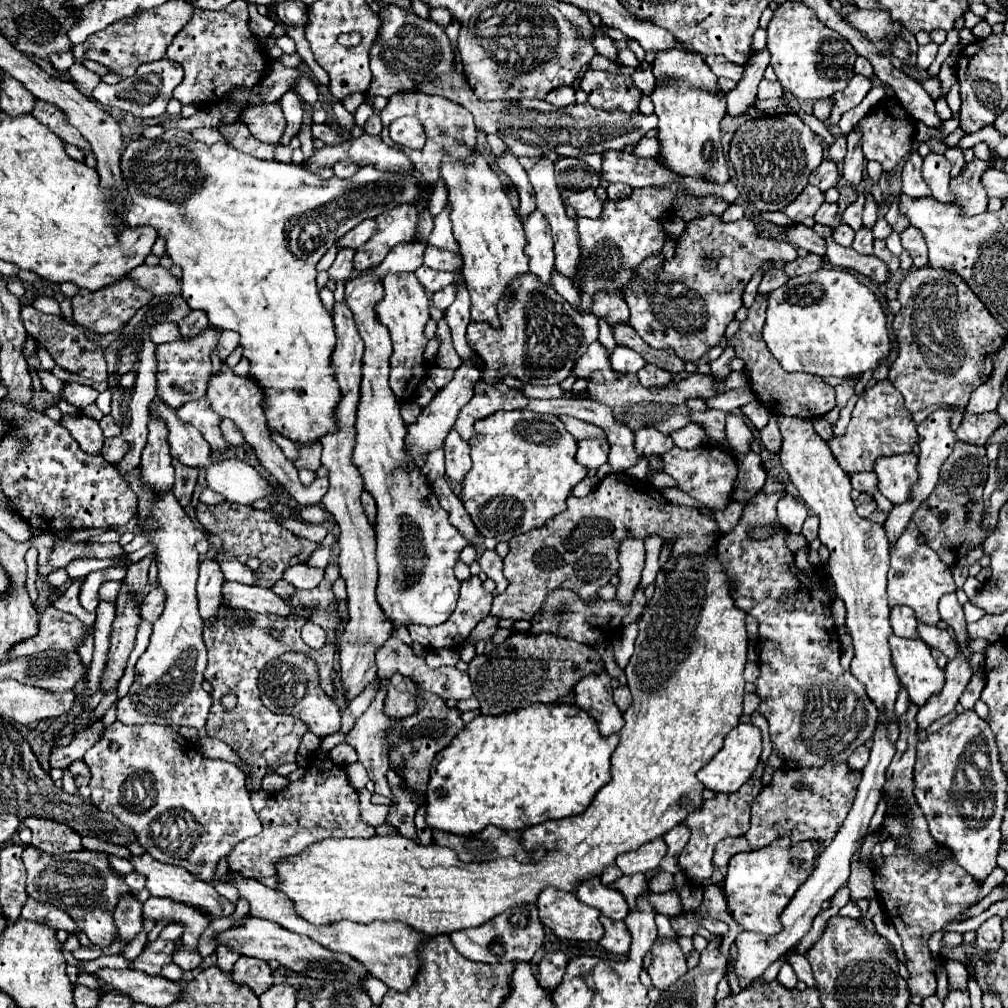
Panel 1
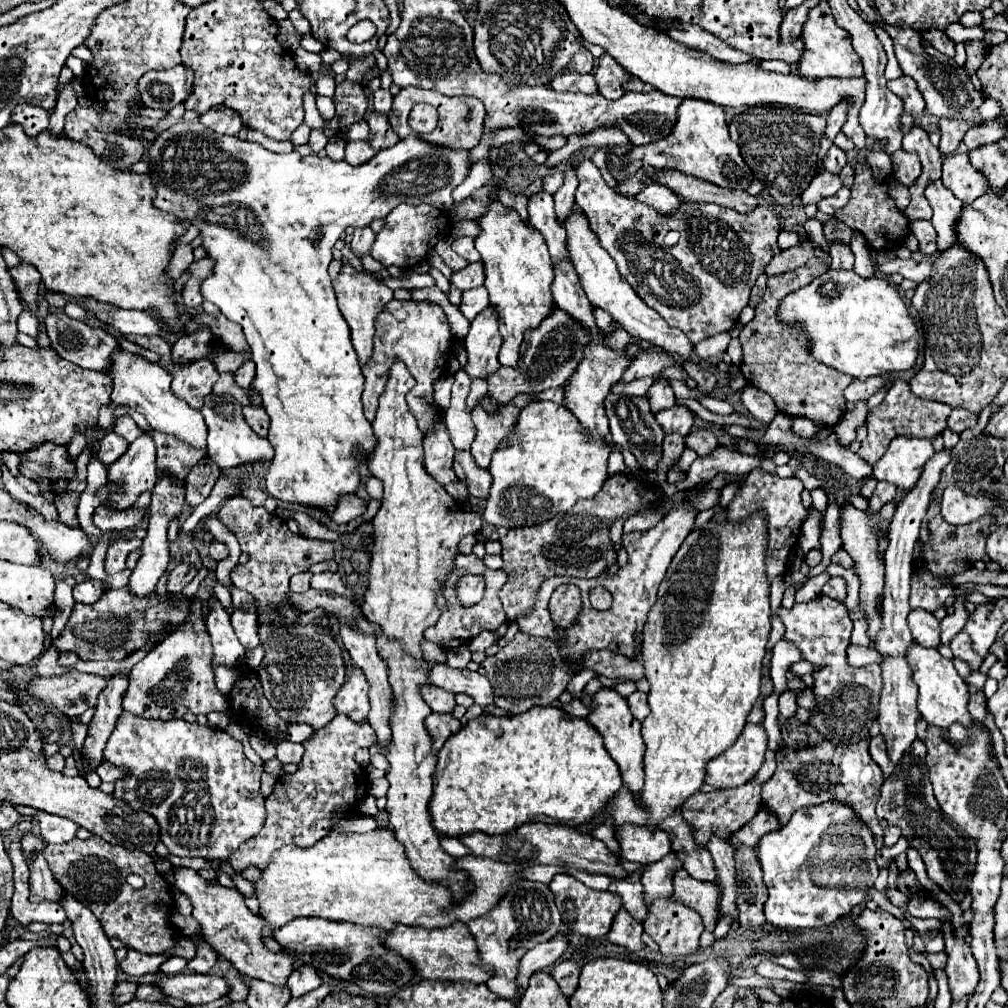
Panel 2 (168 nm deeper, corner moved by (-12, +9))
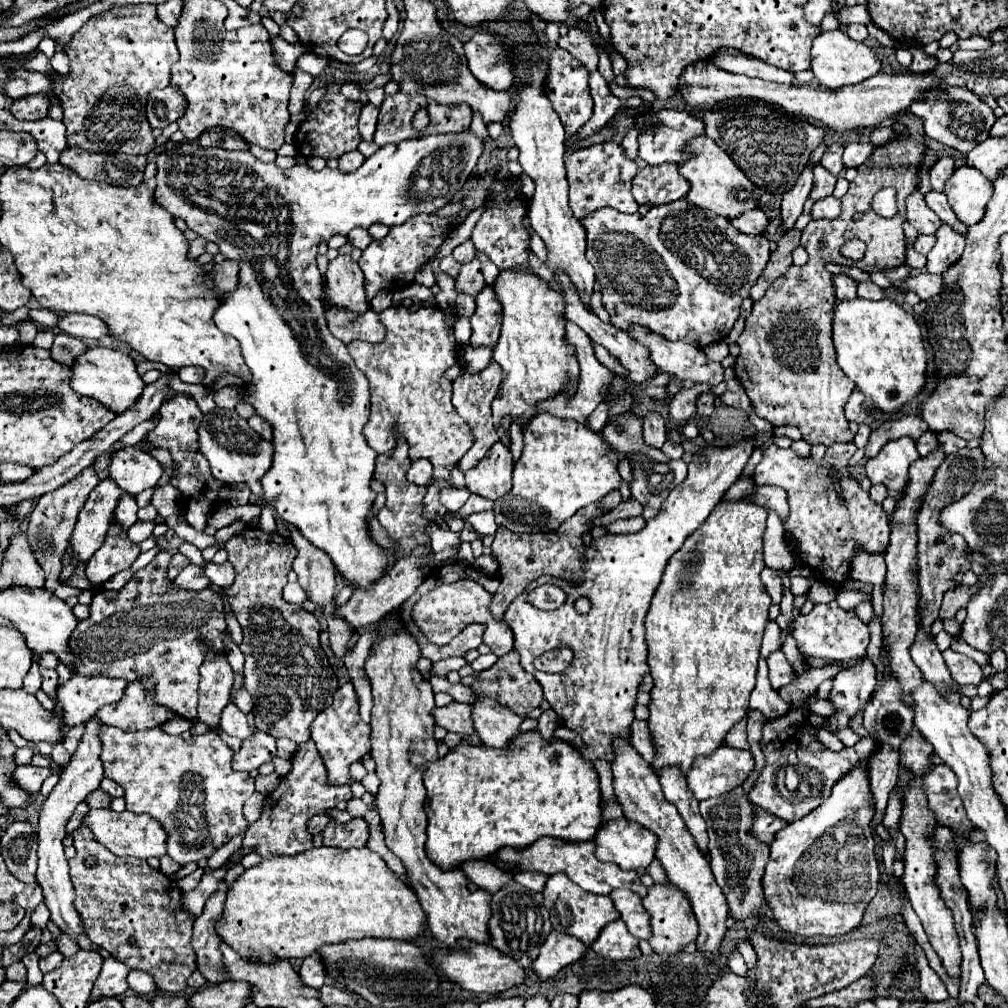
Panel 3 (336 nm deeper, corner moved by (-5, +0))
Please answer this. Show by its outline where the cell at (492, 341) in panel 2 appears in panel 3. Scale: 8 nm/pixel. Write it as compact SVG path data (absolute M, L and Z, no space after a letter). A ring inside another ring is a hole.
M485 285L485 291L475 297L475 303L477 311L471 317L473 335L469 339L469 345L495 349L501 327L501 305L497 303L497 299L493 299L493 291L489 291L489 285Z

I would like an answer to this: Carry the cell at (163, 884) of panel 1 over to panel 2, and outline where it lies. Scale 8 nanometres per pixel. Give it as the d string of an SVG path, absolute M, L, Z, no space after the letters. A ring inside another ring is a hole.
M174 868L174 886L186 894L190 900L192 900L192 906L194 906L194 912L192 916L202 924L202 930L204 930L204 940L220 954L224 956L226 960L232 962L232 966L240 972L240 974L246 974L250 978L258 978L258 980L264 980L264 982L270 982L270 984L276 984L276 986L286 986L286 980L288 980L288 974L292 974L294 970L294 956L282 948L280 954L274 954L270 952L266 946L264 946L264 926L262 926L262 920L252 914L248 910L248 906L244 904L244 896L238 892L238 890L230 890L230 888L224 888L220 884L212 886L208 884L198 872L190 870L190 868Z

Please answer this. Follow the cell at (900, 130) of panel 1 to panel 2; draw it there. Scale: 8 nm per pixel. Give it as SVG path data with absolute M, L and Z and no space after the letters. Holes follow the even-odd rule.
M898 150L898 152L892 154L892 164L894 164L896 180L906 188L912 186L922 172L918 156L910 154L910 152L904 152L904 150Z

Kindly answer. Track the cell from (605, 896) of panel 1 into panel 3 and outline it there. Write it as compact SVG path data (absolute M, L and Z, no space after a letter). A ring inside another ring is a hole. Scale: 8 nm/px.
M617 889L611 891L609 895L621 915L621 919L625 921L627 929L631 935L635 935L637 939L649 939L651 931L649 931L649 915L641 905L641 897L635 895L629 889Z

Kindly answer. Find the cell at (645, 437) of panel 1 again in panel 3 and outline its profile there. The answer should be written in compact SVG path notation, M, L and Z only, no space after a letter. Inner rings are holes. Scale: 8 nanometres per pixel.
M695 383L693 389L683 389L679 391L671 401L669 401L669 423L673 427L683 427L693 415L695 415L695 401L697 395L711 391L709 385L705 383Z

